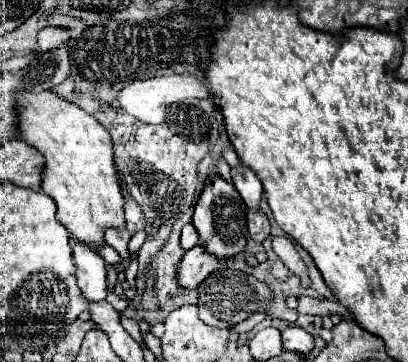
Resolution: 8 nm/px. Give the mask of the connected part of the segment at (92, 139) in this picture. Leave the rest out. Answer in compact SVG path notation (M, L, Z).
M24 90L16 92L16 114L18 114L18 130L22 134L22 140L34 146L44 156L42 192L56 202L58 222L68 228L72 238L96 250L96 246L104 244L104 238L102 238L104 228L124 226L124 208L122 208L124 200L120 194L120 180L116 176L116 168L112 160L112 140L108 130L88 112L60 98L52 90L42 90L38 94L24 92Z

